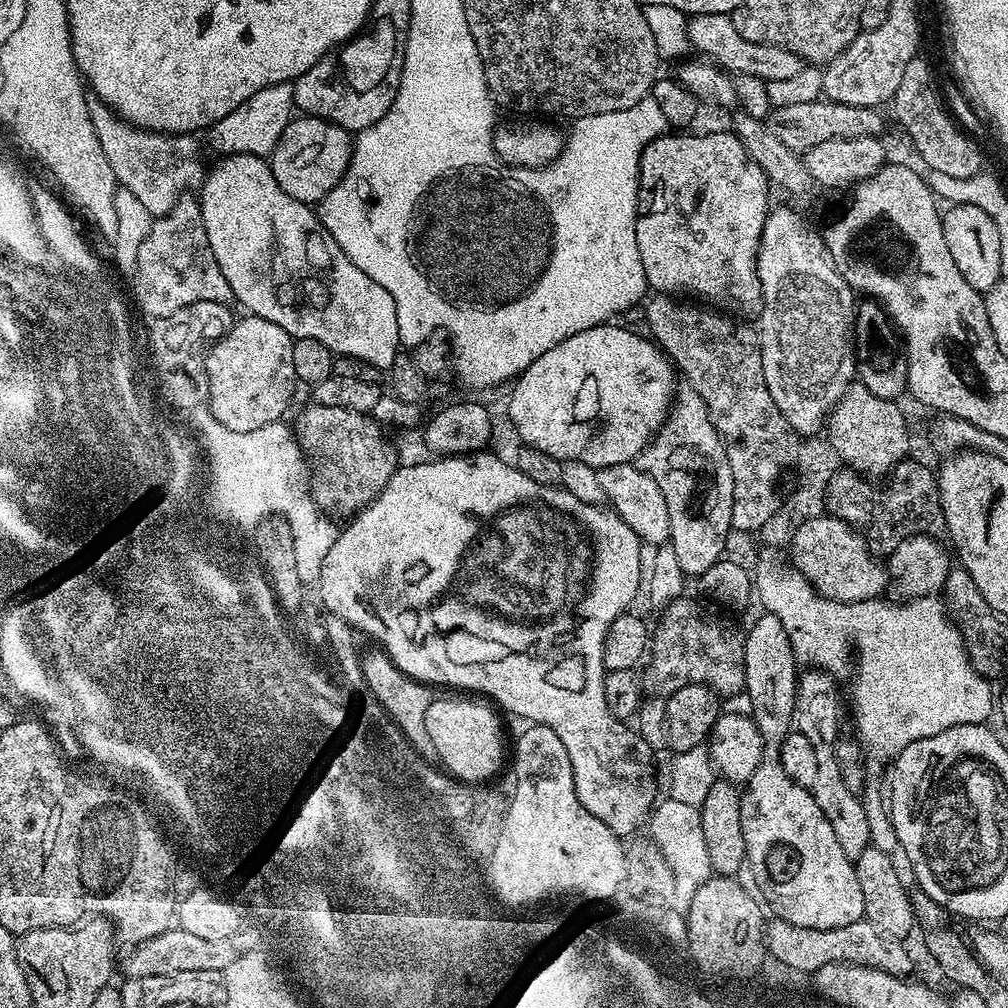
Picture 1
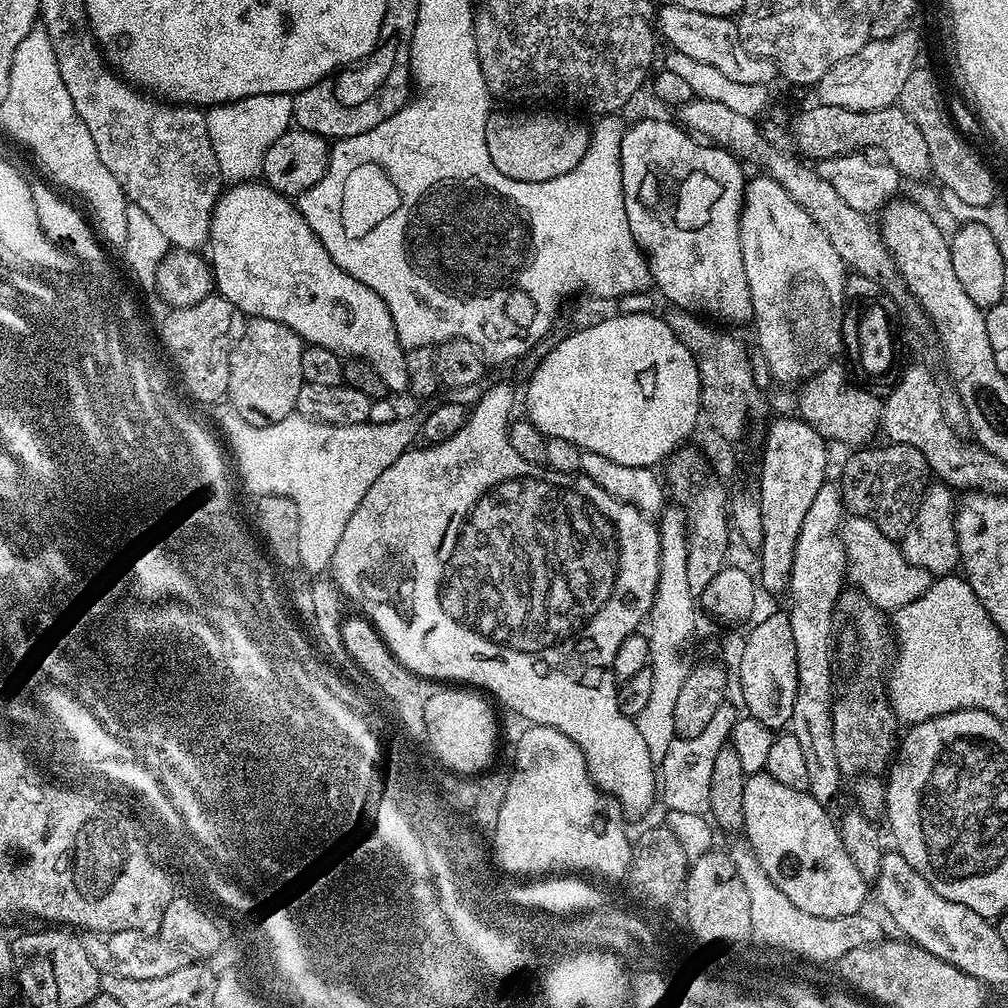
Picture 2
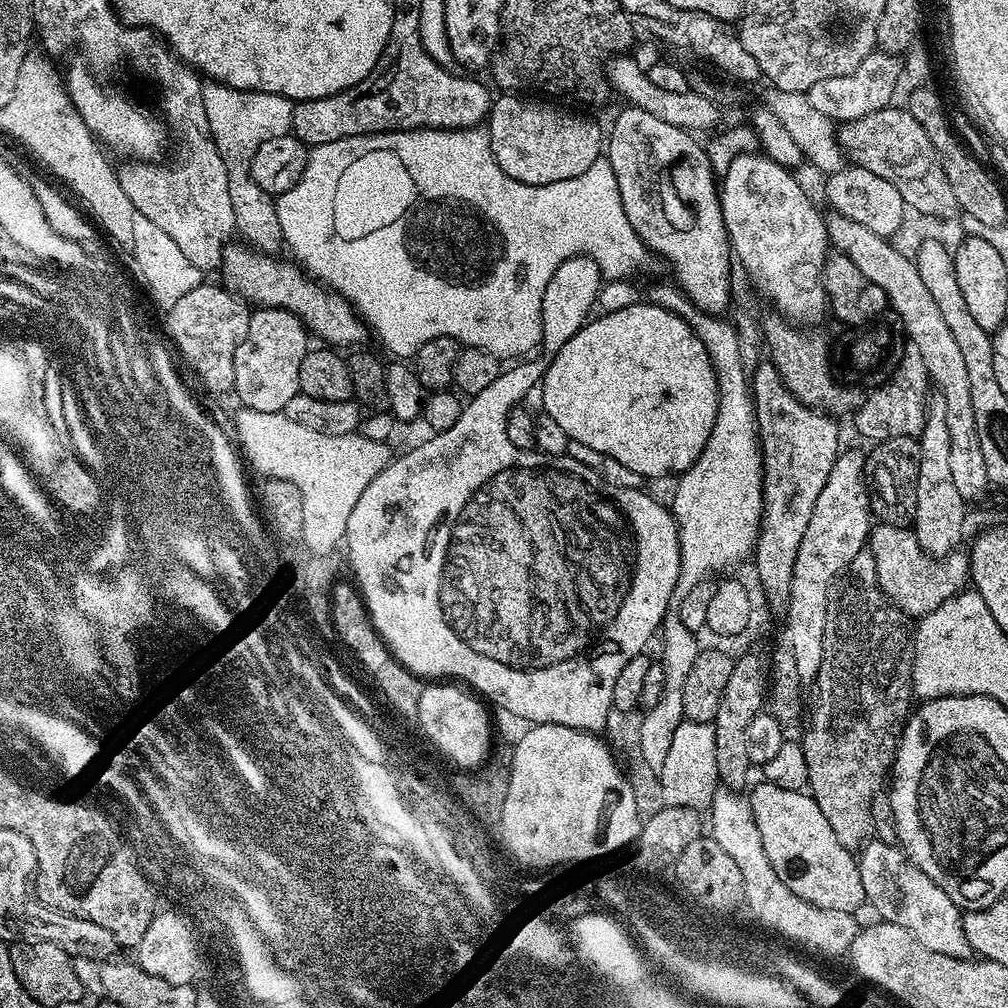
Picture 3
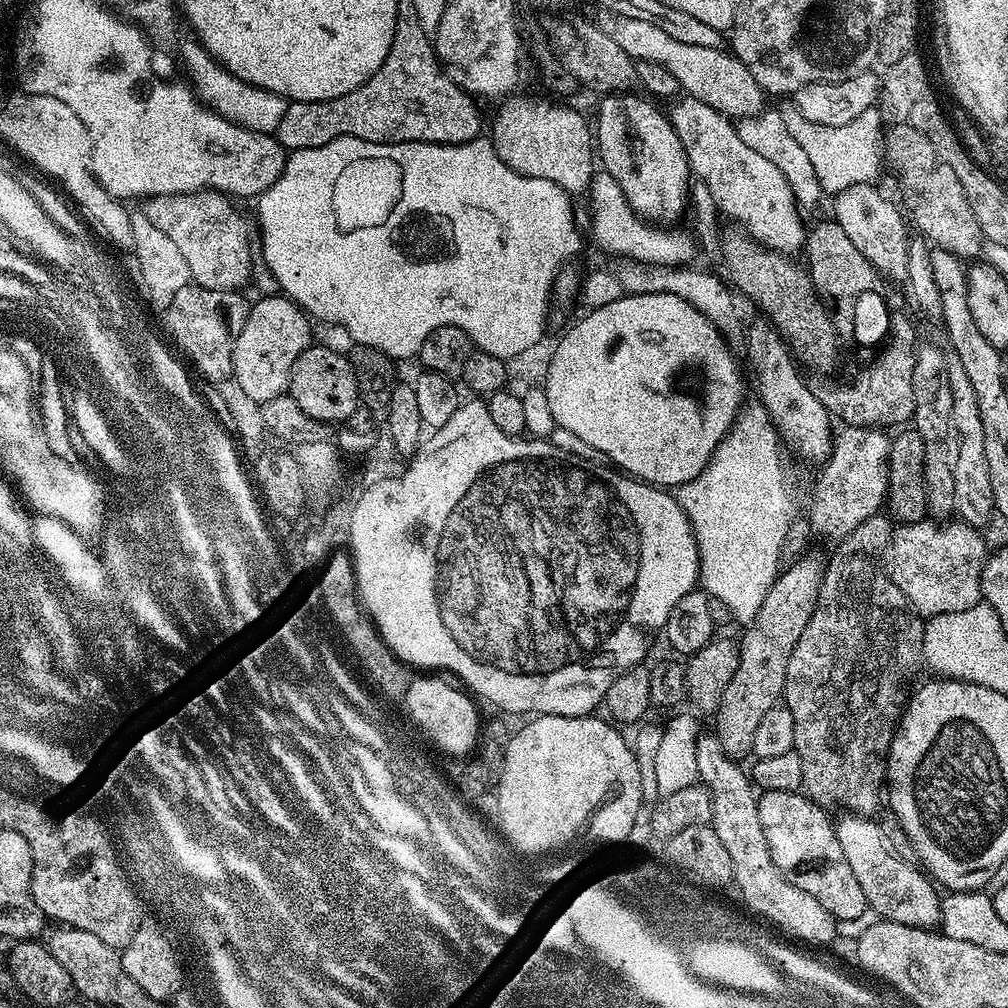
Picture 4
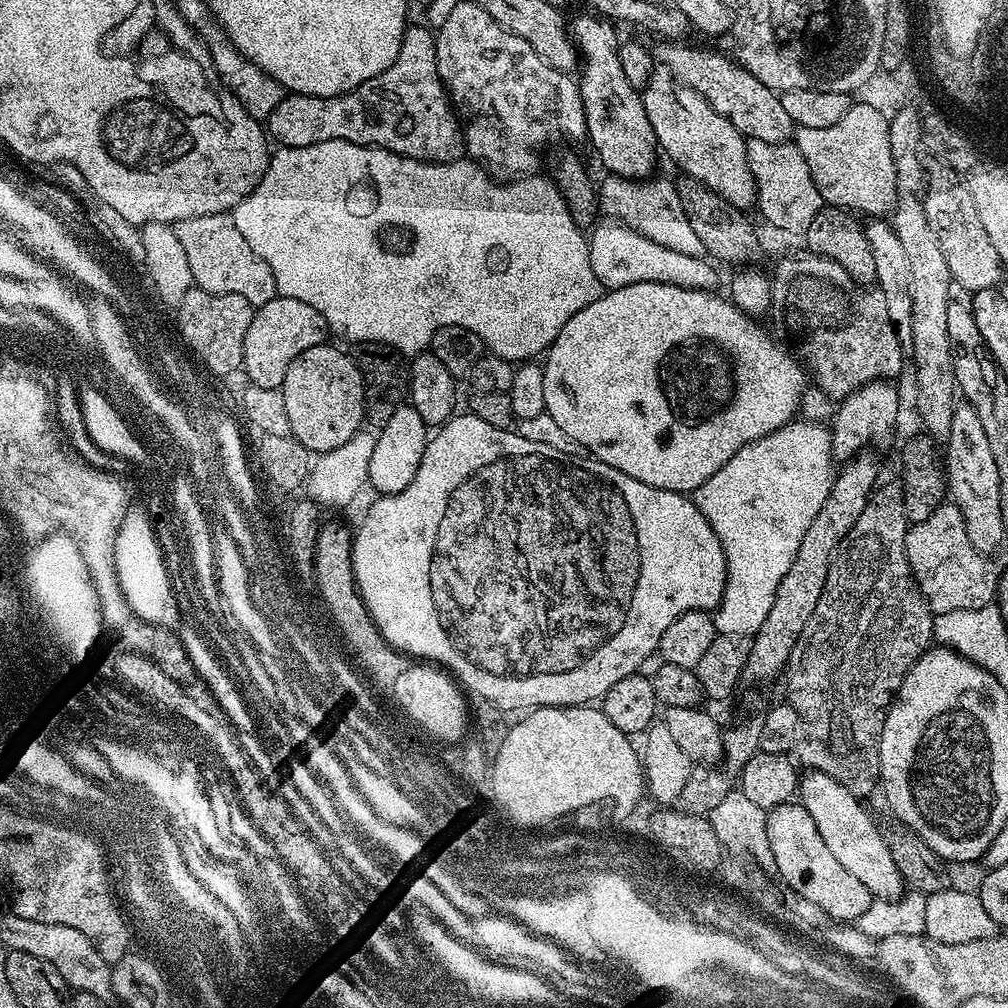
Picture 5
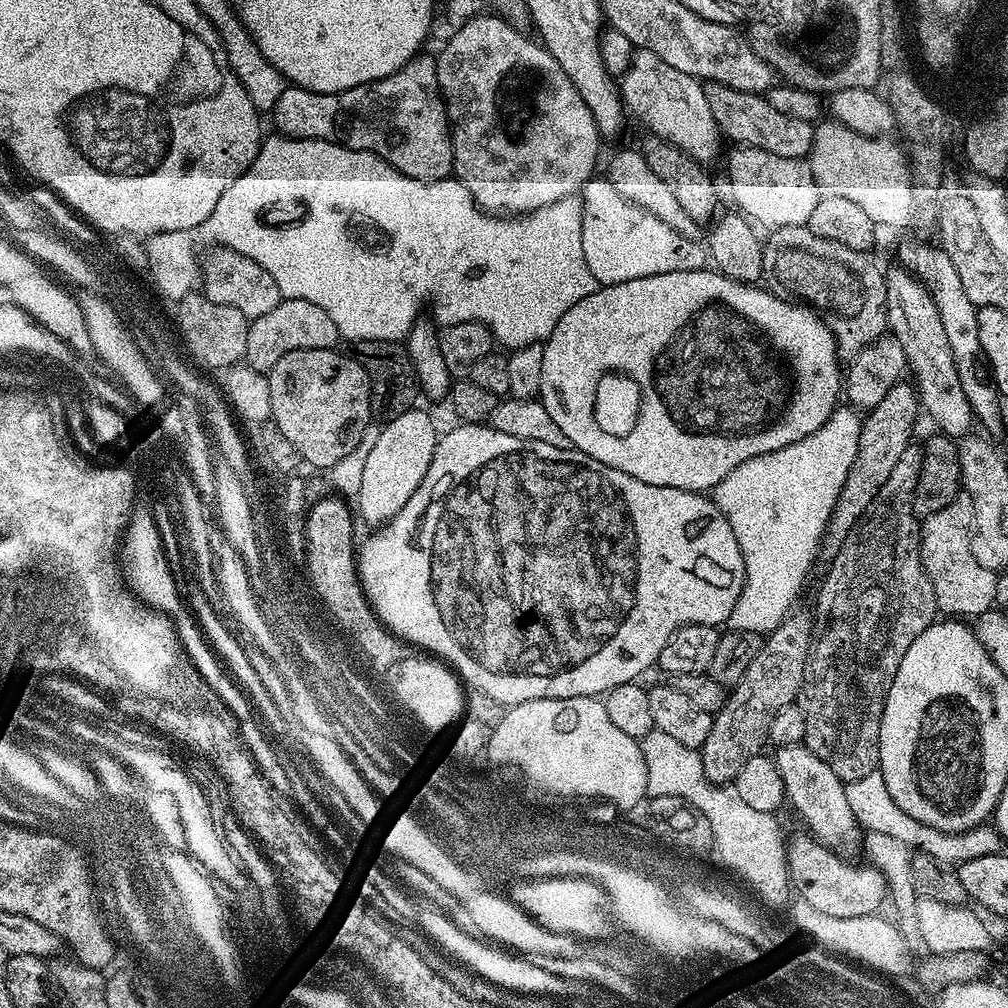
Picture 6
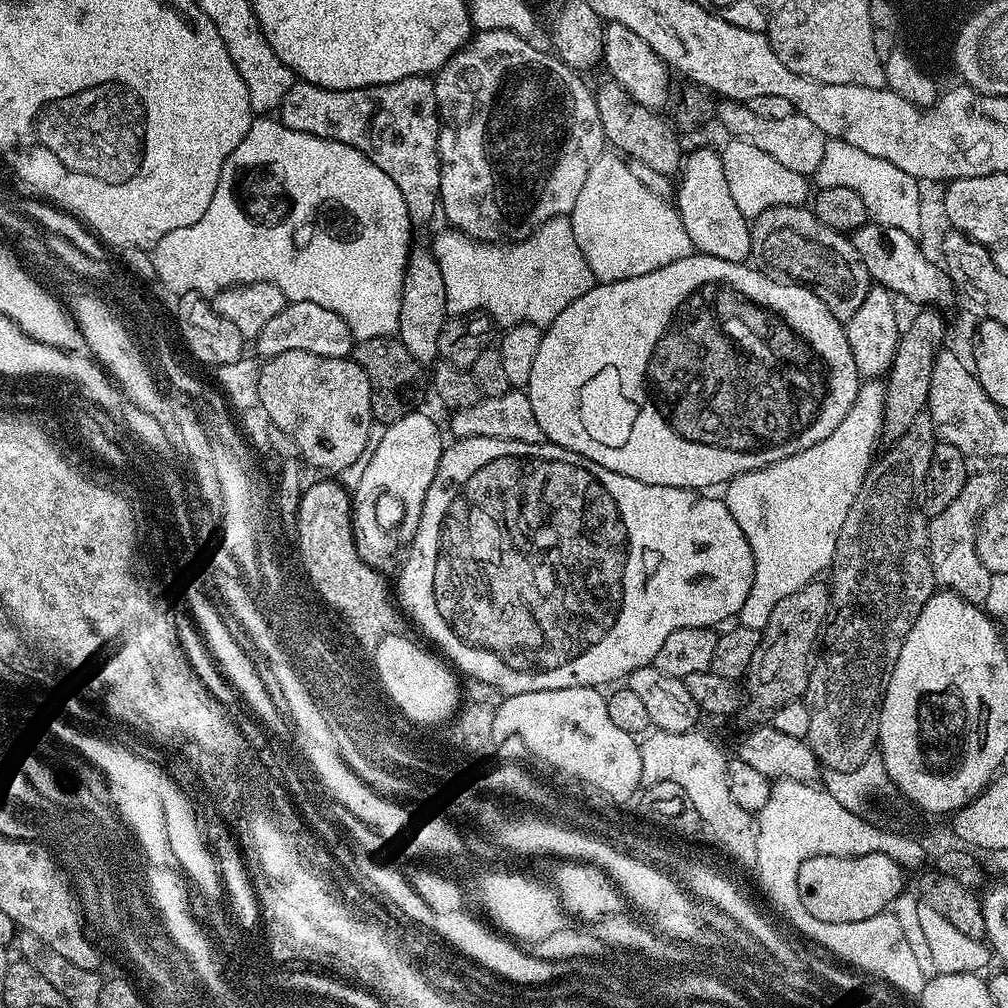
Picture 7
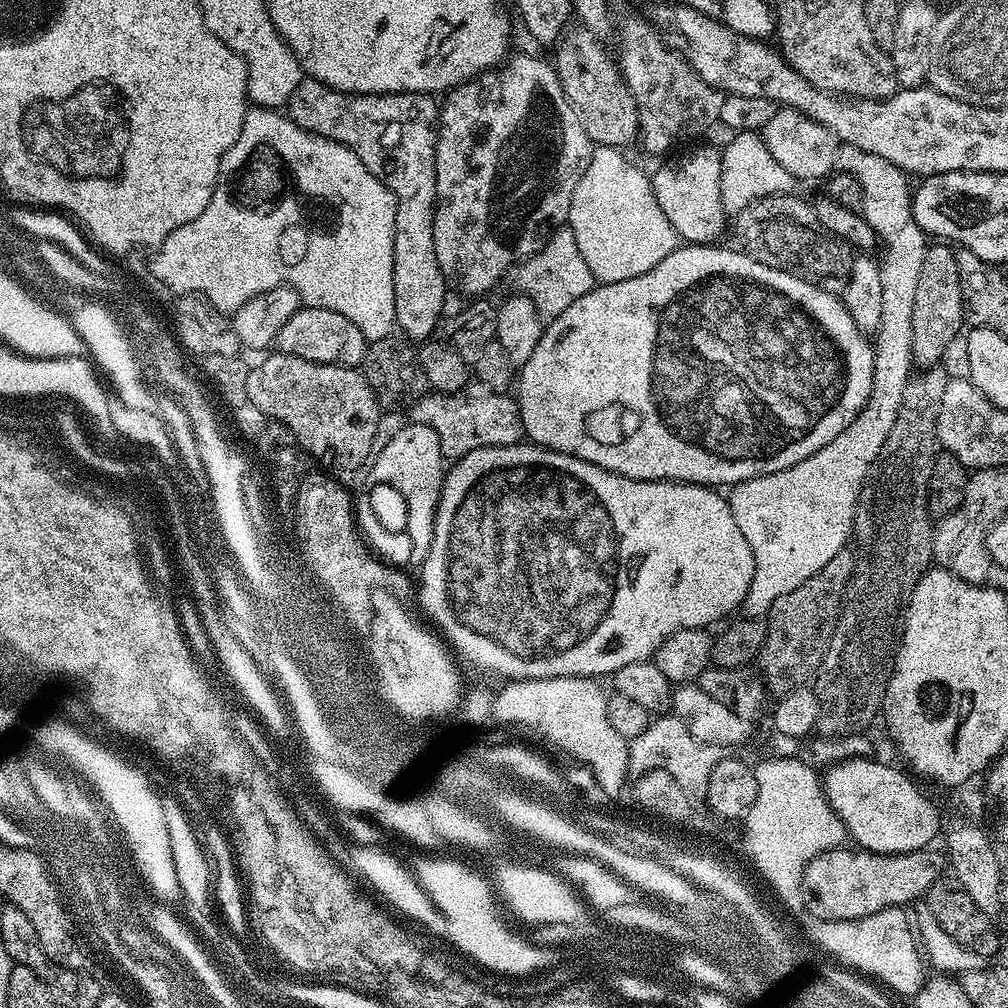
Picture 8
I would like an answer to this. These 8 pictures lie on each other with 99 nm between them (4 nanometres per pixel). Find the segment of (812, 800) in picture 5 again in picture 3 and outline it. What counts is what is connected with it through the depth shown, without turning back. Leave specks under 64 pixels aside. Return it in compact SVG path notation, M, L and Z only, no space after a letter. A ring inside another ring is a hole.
M875 838L869 839L859 849L858 863L867 907L872 907L880 915L877 917L883 923L902 926L902 930L910 930L910 934L914 934L914 938L918 938L918 942L922 942L926 950L934 950L934 954L946 954L950 958L962 958L963 960L973 955L973 950L964 933L962 910L950 898L950 894L946 894L942 886L930 882L930 878L926 878L926 874L922 874L922 870L918 870L918 866L914 866L896 844L887 844Z

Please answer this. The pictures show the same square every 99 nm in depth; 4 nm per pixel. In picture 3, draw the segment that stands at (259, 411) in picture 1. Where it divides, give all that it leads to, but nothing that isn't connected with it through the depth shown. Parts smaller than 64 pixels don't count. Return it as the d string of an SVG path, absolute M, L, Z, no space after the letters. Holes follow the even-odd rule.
M257 307L252 312L246 338L234 354L234 396L250 410L262 410L262 414L283 412L286 402L300 391L298 370L302 370L302 358L310 350L310 333L294 314L281 308Z

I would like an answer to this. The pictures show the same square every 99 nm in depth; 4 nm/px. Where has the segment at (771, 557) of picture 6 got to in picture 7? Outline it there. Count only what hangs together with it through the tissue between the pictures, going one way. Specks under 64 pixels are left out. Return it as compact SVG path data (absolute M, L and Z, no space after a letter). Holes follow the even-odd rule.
M865 379L846 418L842 418L842 422L838 422L836 429L822 438L822 442L814 442L810 450L798 450L798 454L790 454L790 458L782 458L735 476L723 489L724 505L730 514L734 514L734 522L742 526L742 534L746 534L746 542L750 542L750 550L754 554L754 582L750 586L750 594L746 594L746 602L742 602L739 627L763 630L774 606L778 606L782 598L813 583L819 577L816 575L831 565L842 522L846 522L846 514L850 514L850 506L854 506L854 498L881 447L880 440L884 436L884 387L879 379Z

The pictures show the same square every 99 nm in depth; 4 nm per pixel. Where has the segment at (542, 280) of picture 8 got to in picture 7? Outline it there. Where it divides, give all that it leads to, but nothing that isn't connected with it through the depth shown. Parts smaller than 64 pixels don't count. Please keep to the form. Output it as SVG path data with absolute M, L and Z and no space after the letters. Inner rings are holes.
M567 216L554 218L526 239L515 242L485 242L473 240L465 232L447 231L437 234L434 248L448 287L448 311L453 316L487 312L504 330L516 324L537 324L543 330L558 318L558 314L562 314L562 310L566 310L566 306L570 306L570 302L582 298L582 294L589 290L584 284L582 250L578 250L578 242L574 242L574 226Z

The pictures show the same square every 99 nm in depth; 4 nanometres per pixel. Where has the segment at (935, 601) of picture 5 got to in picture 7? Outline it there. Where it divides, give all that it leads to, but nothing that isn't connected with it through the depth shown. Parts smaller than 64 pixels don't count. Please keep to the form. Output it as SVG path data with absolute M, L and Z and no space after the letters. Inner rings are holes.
M976 472L969 475L962 486L962 494L942 510L942 514L928 521L928 553L934 578L941 589L956 592L963 600L983 605L990 587L992 572L982 566L976 549L976 527L980 525L980 515L1000 496L1002 485L996 472Z

